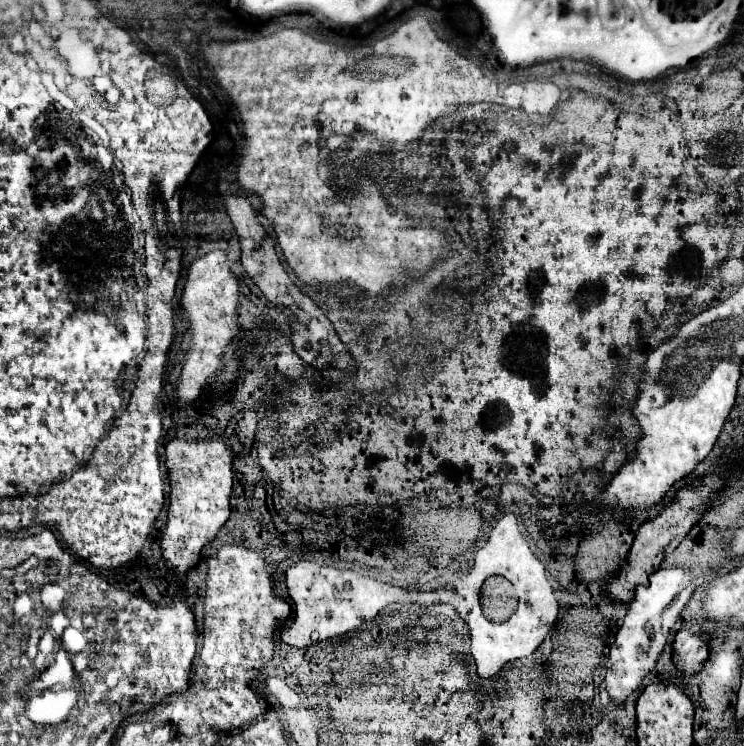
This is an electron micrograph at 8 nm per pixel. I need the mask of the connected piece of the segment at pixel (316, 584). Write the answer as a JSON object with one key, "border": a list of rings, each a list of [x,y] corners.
{"border":[[[301,560],[287,572],[289,598],[293,600],[293,620],[283,630],[283,642],[291,646],[311,646],[318,642],[354,631],[363,622],[375,620],[377,614],[391,604],[391,584],[357,574],[353,570],[341,570],[333,566],[319,566],[309,560]]]}

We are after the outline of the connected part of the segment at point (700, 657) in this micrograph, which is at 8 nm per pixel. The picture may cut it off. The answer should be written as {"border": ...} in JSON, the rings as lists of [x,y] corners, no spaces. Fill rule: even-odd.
{"border":[[[681,628],[675,634],[673,642],[673,660],[683,672],[695,672],[701,668],[701,664],[707,660],[705,650],[705,638],[701,634],[695,634],[691,628]]]}

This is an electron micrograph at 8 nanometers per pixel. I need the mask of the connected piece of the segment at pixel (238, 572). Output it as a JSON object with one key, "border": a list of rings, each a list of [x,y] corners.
{"border":[[[225,544],[217,548],[215,556],[207,556],[203,648],[189,684],[207,686],[213,698],[221,698],[221,704],[213,706],[217,728],[231,730],[243,726],[267,710],[267,702],[253,694],[249,682],[271,660],[273,632],[287,620],[289,612],[289,602],[275,594],[273,576],[257,552],[241,544]]]}

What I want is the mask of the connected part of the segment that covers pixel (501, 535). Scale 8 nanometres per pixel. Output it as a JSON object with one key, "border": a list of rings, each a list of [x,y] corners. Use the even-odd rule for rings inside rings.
{"border":[[[507,512],[495,524],[487,544],[477,552],[473,566],[467,572],[461,572],[455,578],[451,578],[447,586],[435,588],[433,592],[435,592],[435,598],[433,598],[435,602],[453,604],[455,610],[459,610],[465,622],[469,624],[469,632],[473,638],[471,654],[475,658],[477,672],[483,678],[497,674],[501,666],[511,660],[533,654],[535,648],[541,646],[541,642],[553,628],[559,614],[559,602],[547,578],[545,564],[529,548],[529,542],[525,534],[521,532],[513,512]],[[495,574],[507,578],[517,588],[517,598],[519,598],[517,612],[513,612],[513,616],[505,622],[485,620],[485,616],[481,616],[481,604],[477,604],[477,588],[481,588],[481,580],[487,580],[489,576],[495,576]]]}

